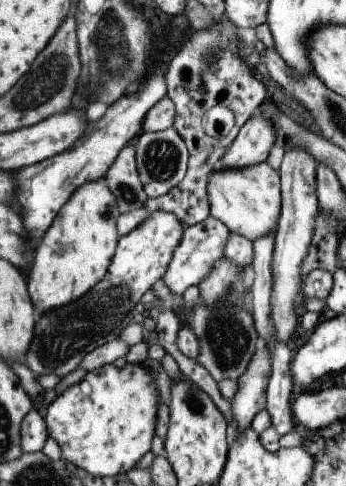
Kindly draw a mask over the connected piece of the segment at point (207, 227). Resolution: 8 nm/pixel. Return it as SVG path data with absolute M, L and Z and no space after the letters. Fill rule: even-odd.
M211 214L203 218L199 223L192 226L183 226L178 246L173 250L170 262L163 274L163 283L173 295L182 293L191 286L196 286L203 276L208 274L209 268L215 260L218 260L223 253L228 229Z

